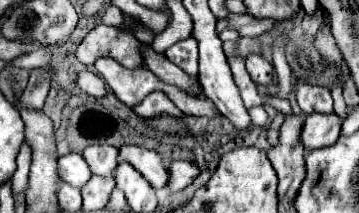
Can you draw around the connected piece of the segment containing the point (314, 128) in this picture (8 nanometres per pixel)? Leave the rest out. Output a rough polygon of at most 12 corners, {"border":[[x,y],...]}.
{"border":[[335,114],[303,120],[305,152],[337,142],[341,120]]}

